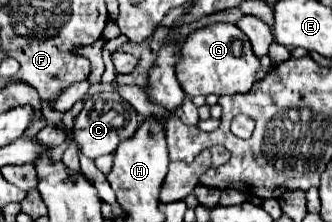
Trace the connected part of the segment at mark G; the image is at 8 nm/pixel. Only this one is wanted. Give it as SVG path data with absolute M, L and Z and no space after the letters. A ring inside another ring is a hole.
M214 23L190 33L186 49L182 49L182 73L178 81L186 95L236 95L248 93L254 85L254 73L260 69L260 59L254 57L248 37L230 23Z

